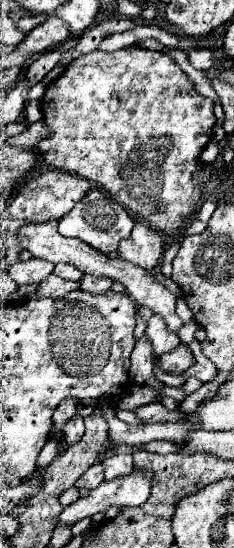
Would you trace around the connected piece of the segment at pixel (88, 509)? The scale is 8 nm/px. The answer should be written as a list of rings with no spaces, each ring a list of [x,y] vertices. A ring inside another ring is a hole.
[[[134,469],[128,477],[118,477],[114,481],[104,481],[98,489],[92,489],[88,497],[80,497],[78,501],[64,507],[60,513],[56,527],[70,527],[84,517],[92,517],[106,507],[136,507],[142,505],[150,495],[150,473],[138,473]]]

